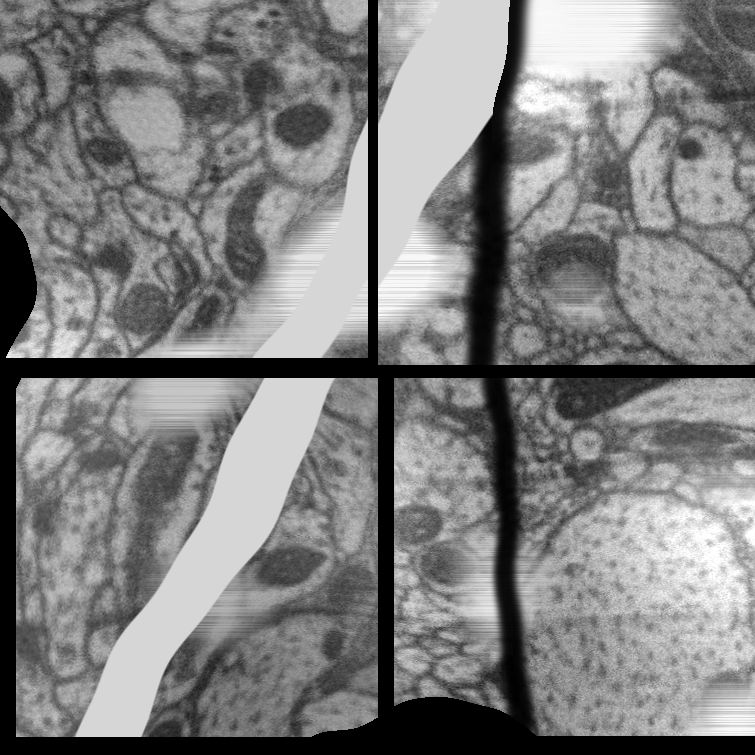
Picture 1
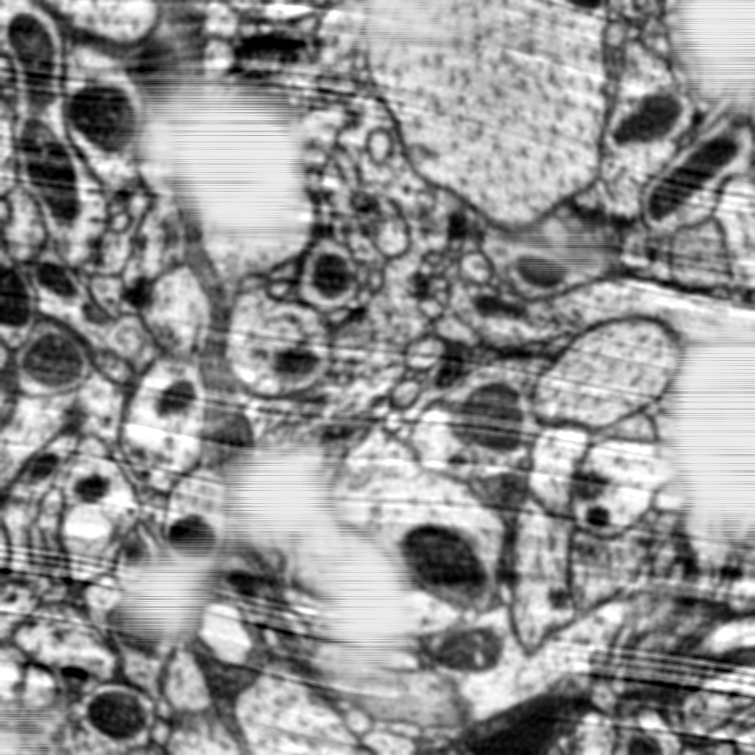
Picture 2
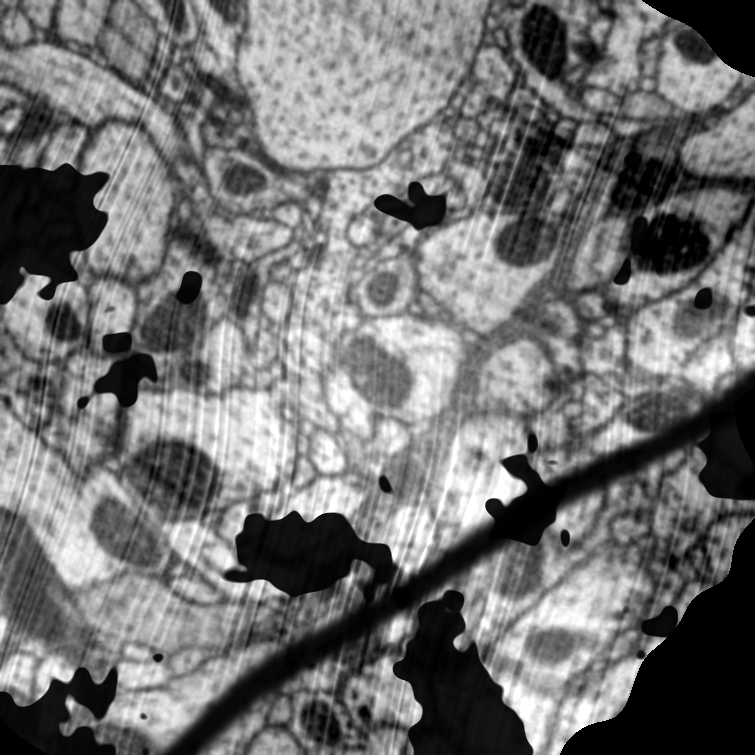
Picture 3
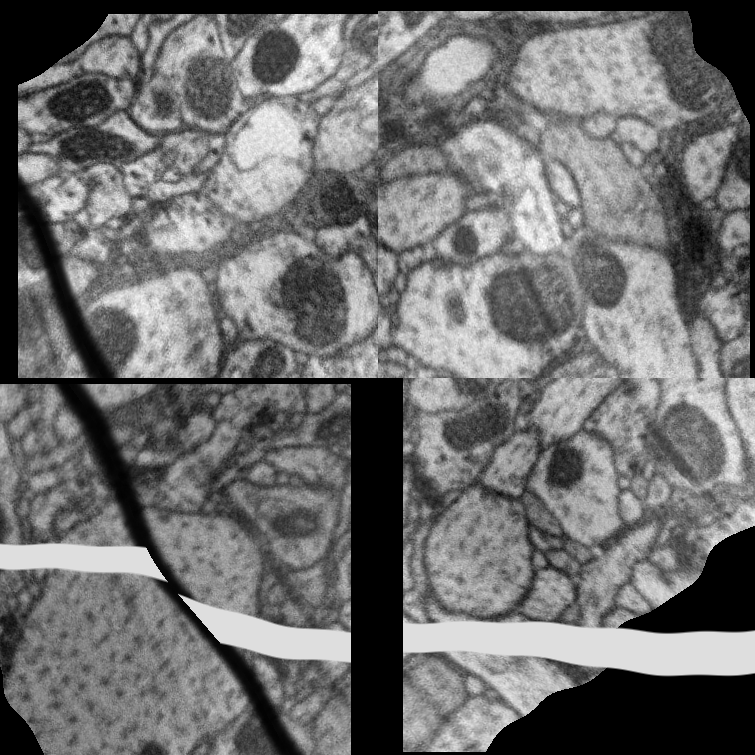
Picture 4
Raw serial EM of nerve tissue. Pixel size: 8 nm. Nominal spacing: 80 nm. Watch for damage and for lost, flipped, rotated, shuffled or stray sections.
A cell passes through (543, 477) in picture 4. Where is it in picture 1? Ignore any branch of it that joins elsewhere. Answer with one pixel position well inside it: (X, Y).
(704, 172)

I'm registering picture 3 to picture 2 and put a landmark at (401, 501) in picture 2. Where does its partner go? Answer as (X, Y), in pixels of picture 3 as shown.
(232, 445)

